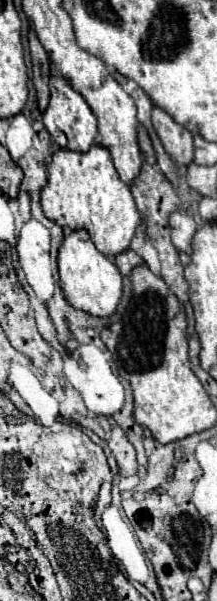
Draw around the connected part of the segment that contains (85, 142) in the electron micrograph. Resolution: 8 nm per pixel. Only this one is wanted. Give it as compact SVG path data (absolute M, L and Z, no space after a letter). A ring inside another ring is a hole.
M54 78L50 80L50 104L44 112L44 126L54 136L54 144L58 148L68 148L72 152L88 152L90 146L96 142L98 130L96 130L96 116L84 102L84 98L70 88L70 84L64 78Z

